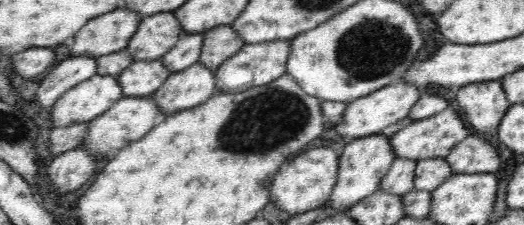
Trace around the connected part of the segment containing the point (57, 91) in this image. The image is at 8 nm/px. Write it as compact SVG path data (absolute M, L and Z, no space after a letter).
M72 55L54 65L42 77L40 90L36 92L38 106L52 108L55 102L67 91L97 73L97 60L84 55Z

